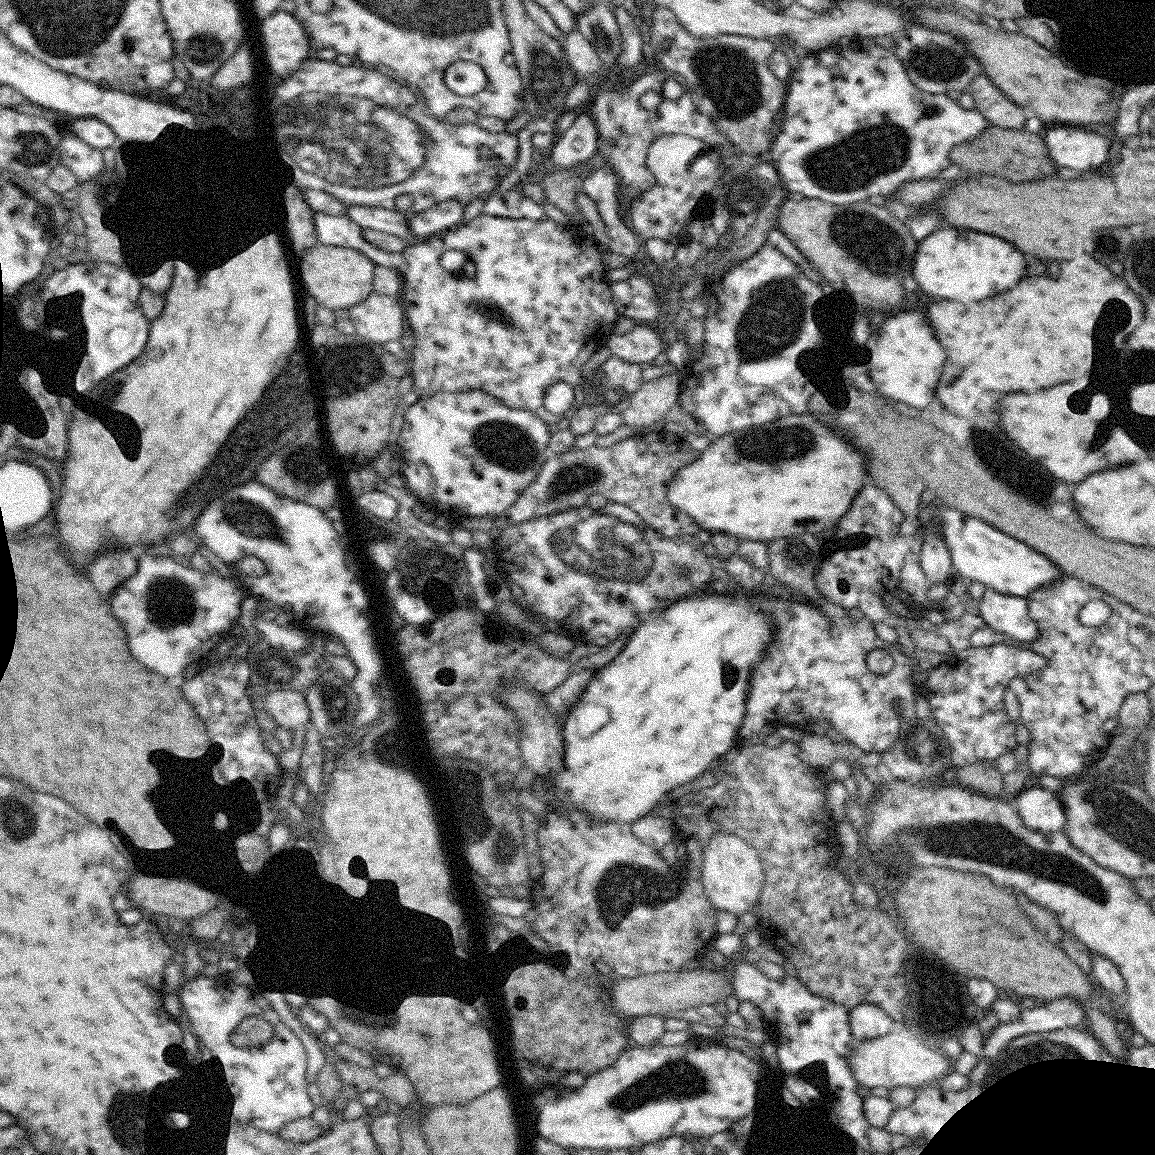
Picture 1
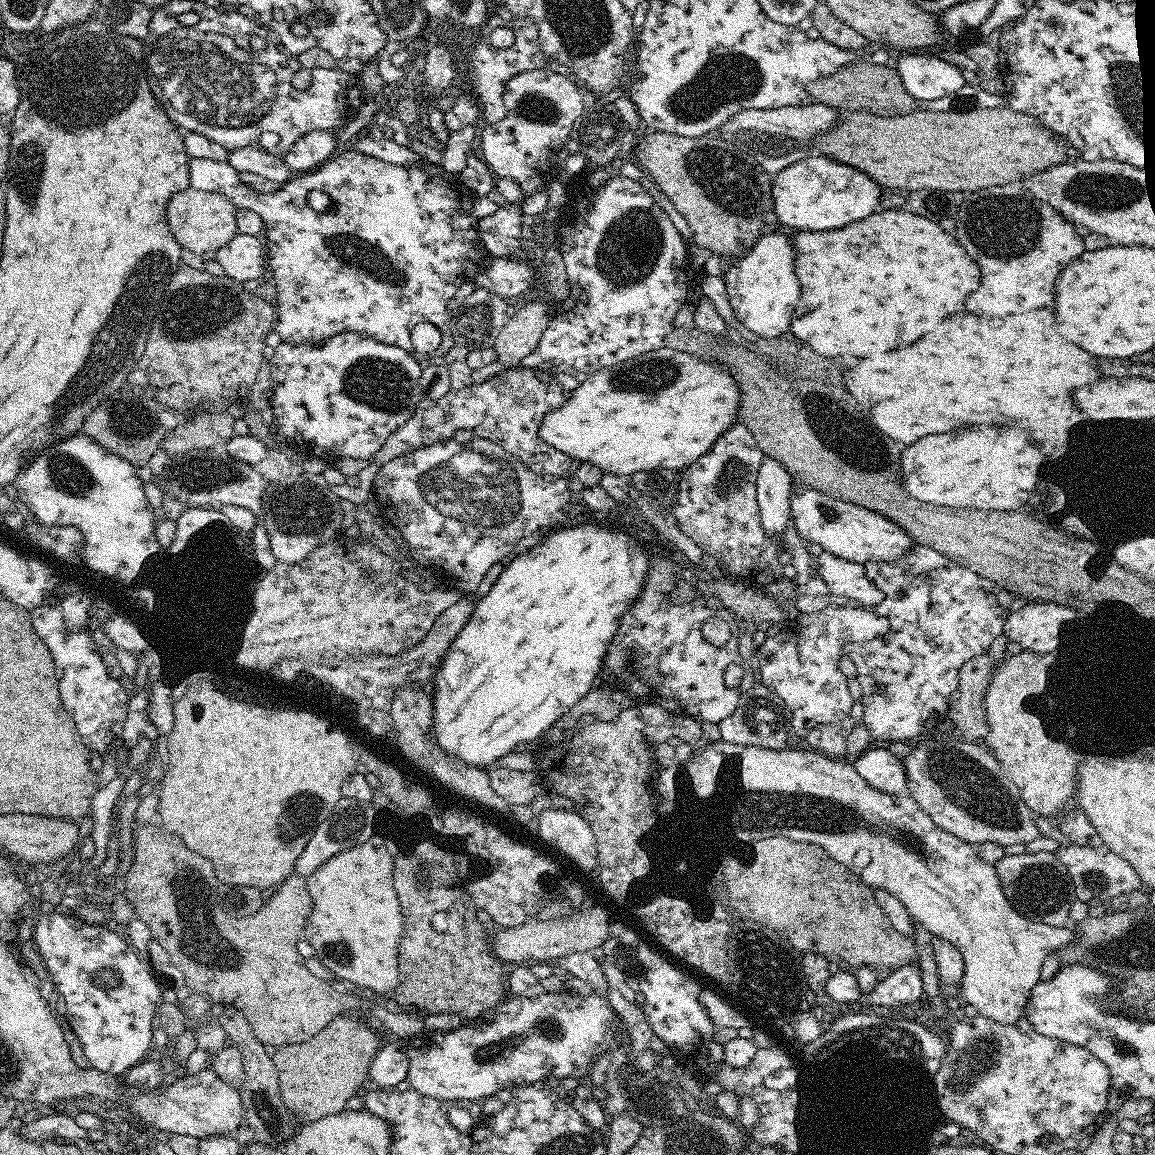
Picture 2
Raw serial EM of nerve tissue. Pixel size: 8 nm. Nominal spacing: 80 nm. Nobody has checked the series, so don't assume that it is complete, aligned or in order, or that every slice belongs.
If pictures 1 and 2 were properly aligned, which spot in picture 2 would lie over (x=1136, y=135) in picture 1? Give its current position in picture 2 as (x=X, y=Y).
(x=984, y=65)

